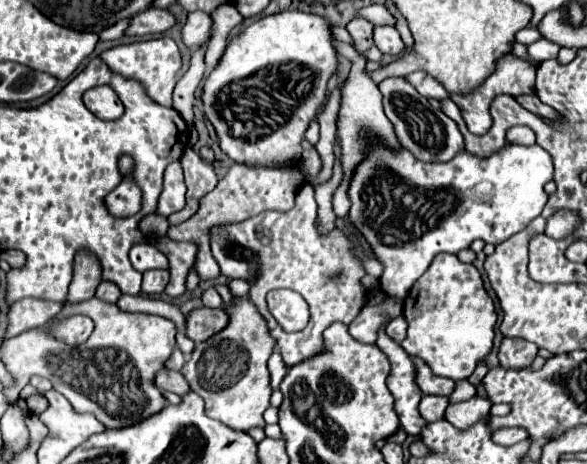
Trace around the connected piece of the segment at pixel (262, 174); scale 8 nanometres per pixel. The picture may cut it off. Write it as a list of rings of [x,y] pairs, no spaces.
[[[234,165],[224,179],[218,181],[218,185],[214,187],[214,191],[210,191],[208,195],[204,195],[200,199],[200,209],[196,211],[196,215],[192,219],[188,219],[182,225],[170,227],[168,229],[168,237],[172,241],[190,241],[198,247],[196,253],[196,261],[194,261],[194,271],[198,273],[200,279],[216,279],[220,275],[218,263],[210,253],[210,245],[208,245],[208,235],[206,231],[210,229],[210,225],[218,225],[222,223],[234,223],[234,221],[244,221],[248,217],[254,217],[266,209],[274,209],[274,211],[288,211],[294,207],[294,193],[296,189],[302,187],[302,175],[298,173],[296,165],[294,167],[284,167],[284,169],[276,169],[276,167],[248,167],[248,165]]]

